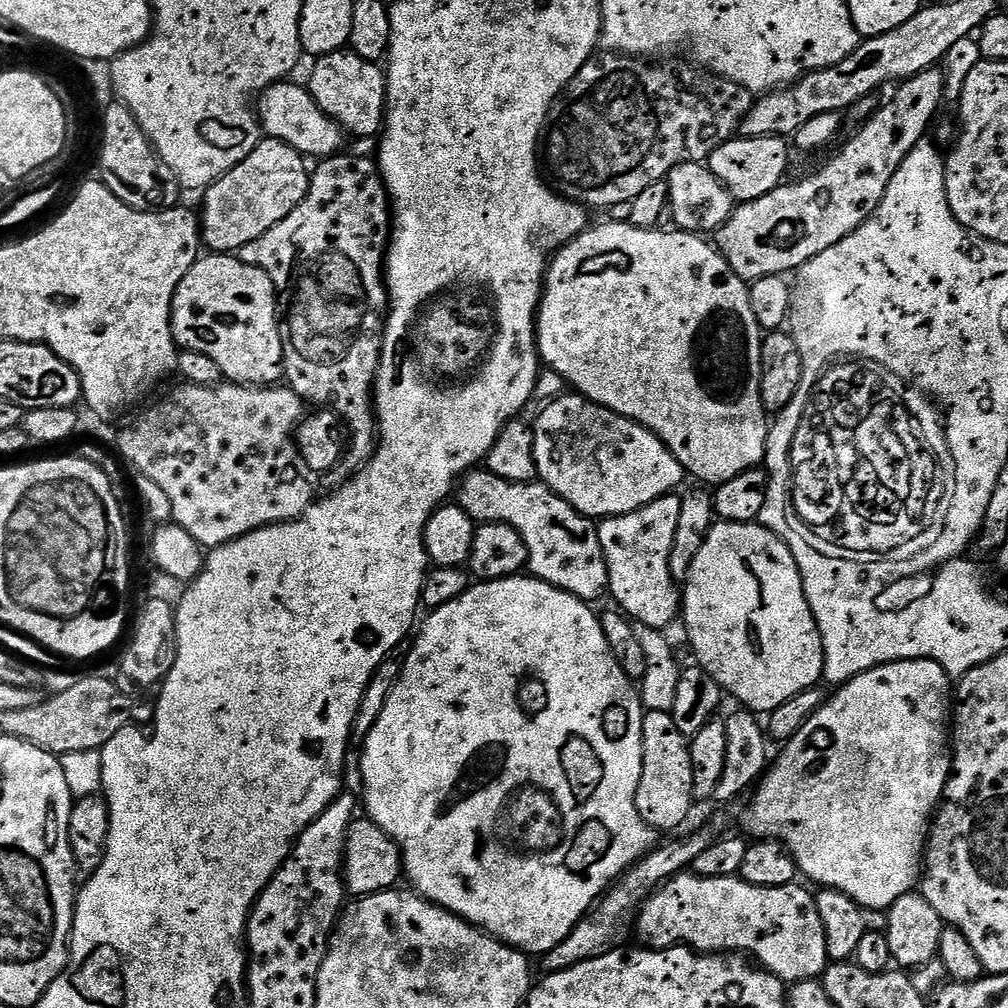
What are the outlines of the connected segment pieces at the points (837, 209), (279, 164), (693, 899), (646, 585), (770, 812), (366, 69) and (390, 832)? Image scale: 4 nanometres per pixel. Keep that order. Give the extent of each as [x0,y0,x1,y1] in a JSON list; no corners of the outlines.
[[714,66,946,282],[198,139,309,254],[635,874,830,982],[599,494,682,629],[748,660,952,909],[306,50,388,137],[360,574,658,954]]

